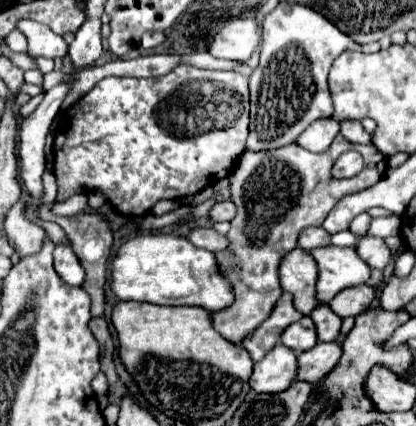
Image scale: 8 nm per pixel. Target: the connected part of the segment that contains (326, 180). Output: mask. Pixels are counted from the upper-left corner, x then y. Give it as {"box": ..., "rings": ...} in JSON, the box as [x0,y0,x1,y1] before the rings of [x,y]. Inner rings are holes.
{"box":[214,134,386,344],"rings":[[[338,134],[332,146],[322,154],[312,154],[300,146],[282,146],[268,152],[250,152],[238,160],[230,174],[232,202],[236,204],[236,218],[232,218],[232,228],[228,232],[230,248],[216,252],[220,270],[232,278],[236,290],[236,302],[222,312],[214,312],[214,326],[232,344],[242,344],[242,340],[256,330],[274,310],[282,296],[282,286],[278,278],[278,268],[282,258],[298,246],[298,232],[308,226],[322,226],[324,218],[336,206],[336,202],[348,194],[366,190],[374,186],[386,170],[386,156],[376,150],[376,146],[362,146],[348,142]],[[358,150],[364,156],[364,170],[354,178],[334,180],[330,178],[330,168],[342,152]],[[296,172],[300,174],[300,194],[296,198]]]}

